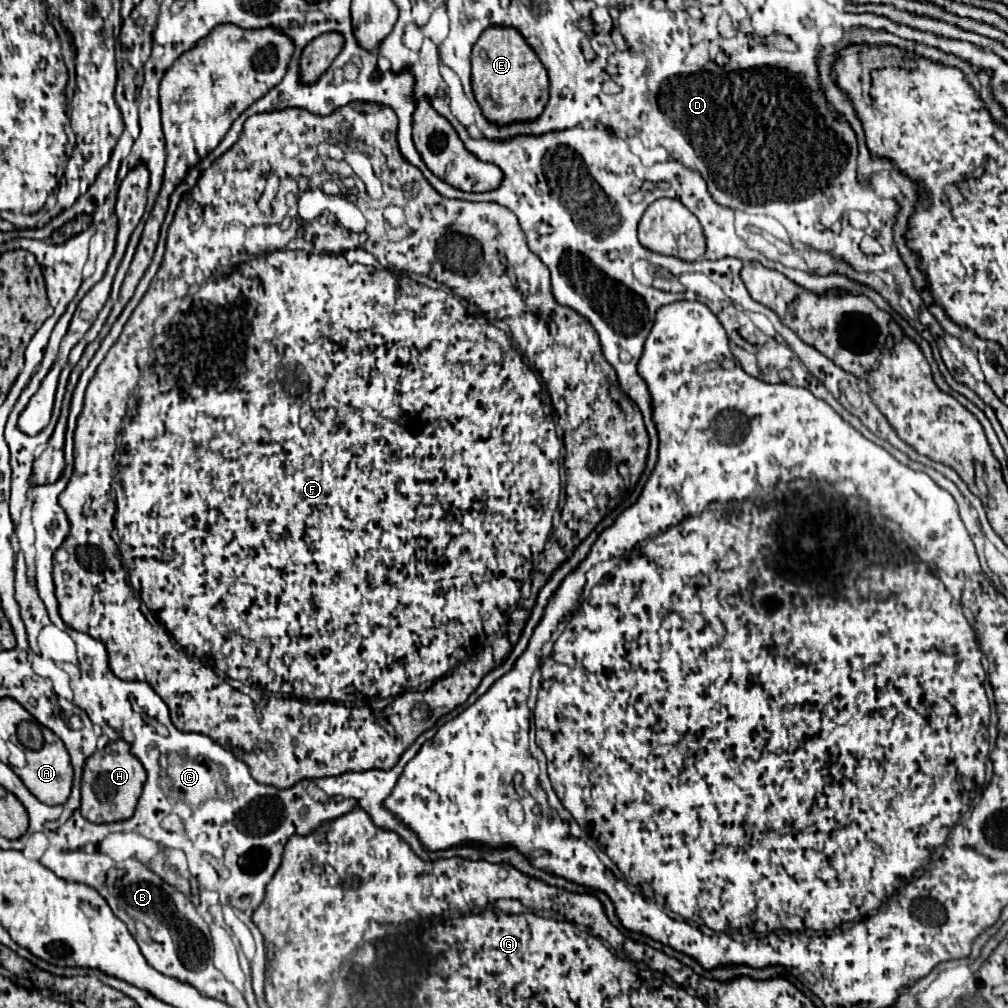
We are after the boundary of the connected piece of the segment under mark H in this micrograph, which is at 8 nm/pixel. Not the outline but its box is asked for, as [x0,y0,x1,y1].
[82,740,146,824]

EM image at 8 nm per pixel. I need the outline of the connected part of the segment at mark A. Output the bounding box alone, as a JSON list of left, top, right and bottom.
[14,727,72,806]

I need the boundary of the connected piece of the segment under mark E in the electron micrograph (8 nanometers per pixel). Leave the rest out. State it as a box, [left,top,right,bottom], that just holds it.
[472,26,548,126]

